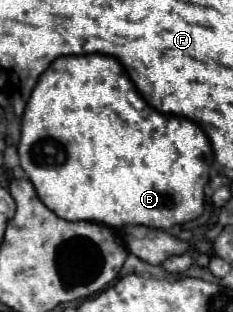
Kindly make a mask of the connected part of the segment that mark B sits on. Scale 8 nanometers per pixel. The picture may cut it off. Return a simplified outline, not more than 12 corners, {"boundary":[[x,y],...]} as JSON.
{"boundary":[[107,55],[59,57],[17,153],[61,219],[167,231],[213,149]]}

